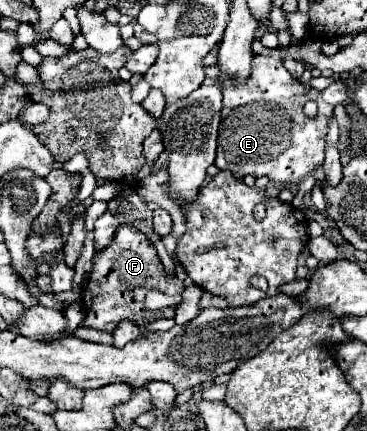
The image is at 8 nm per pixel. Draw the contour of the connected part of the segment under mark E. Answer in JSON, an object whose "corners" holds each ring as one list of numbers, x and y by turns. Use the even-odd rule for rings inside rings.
{"corners":[[256,55,252,73,244,83,232,85,228,79,220,85,224,91,224,107,214,165,232,171,240,179,246,175,268,175,278,183,298,183,312,173,324,161,324,137,330,115,336,103,344,105,348,101,344,81,334,81,324,91,306,89,286,71,280,57],[308,99,318,103,318,115,314,119,308,119,302,109]]}

